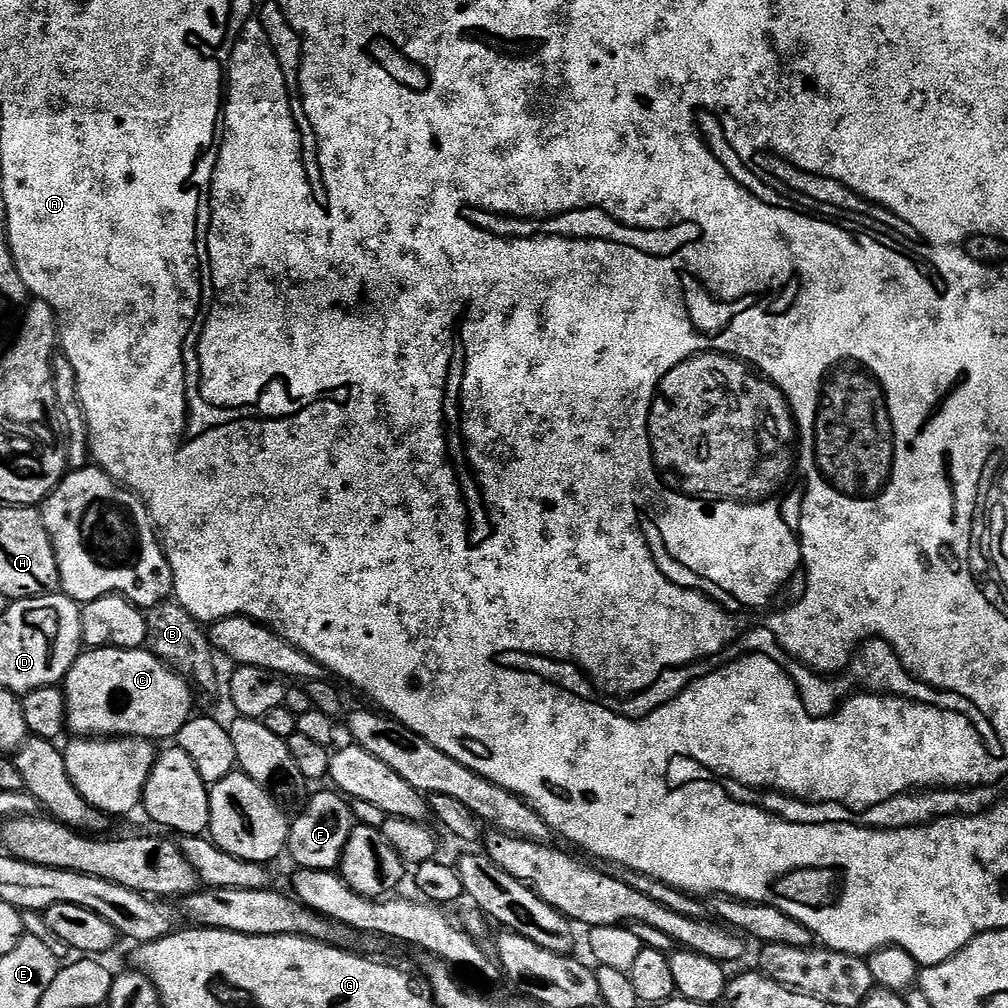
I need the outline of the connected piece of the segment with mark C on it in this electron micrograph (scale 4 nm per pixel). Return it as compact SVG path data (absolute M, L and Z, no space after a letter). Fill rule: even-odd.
M93 648L81 651L74 666L70 666L68 675L64 677L62 687L68 711L67 727L71 731L73 728L75 735L80 738L137 736L153 742L171 741L194 715L193 685L176 669L159 660L153 652L139 648Z

